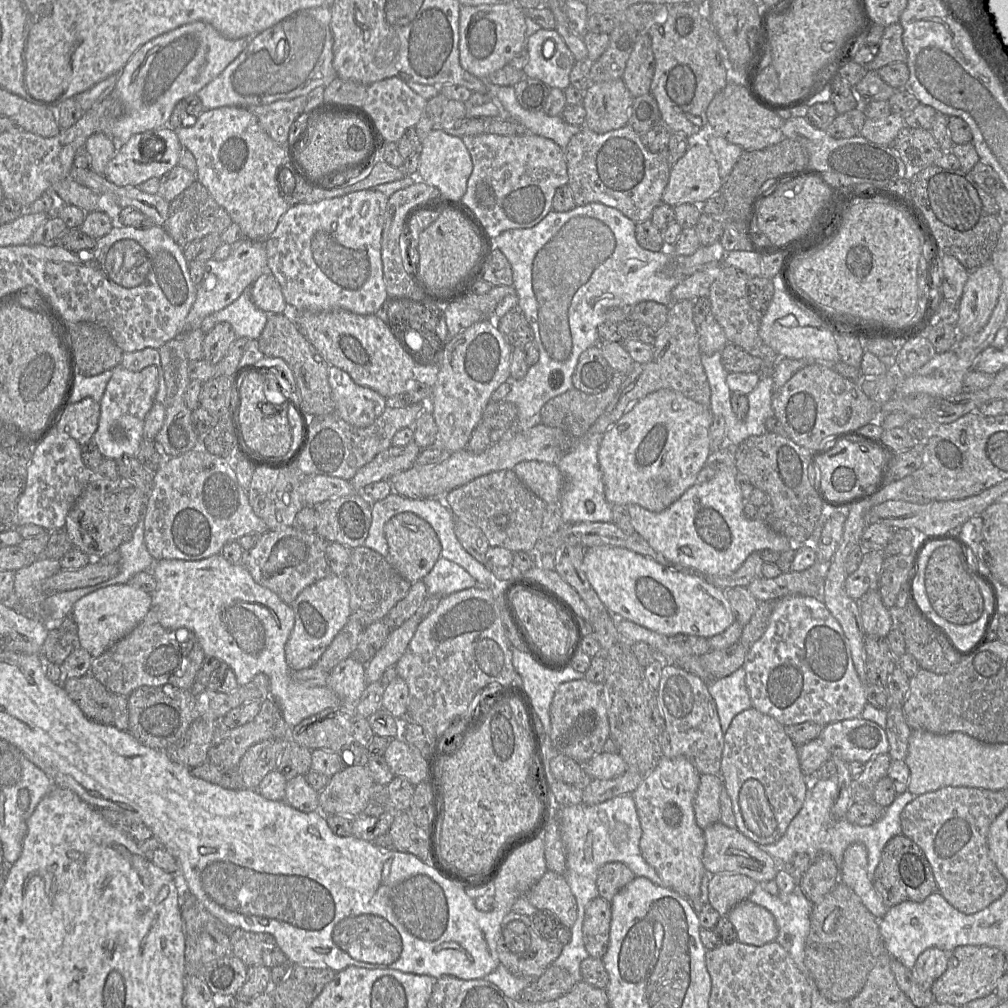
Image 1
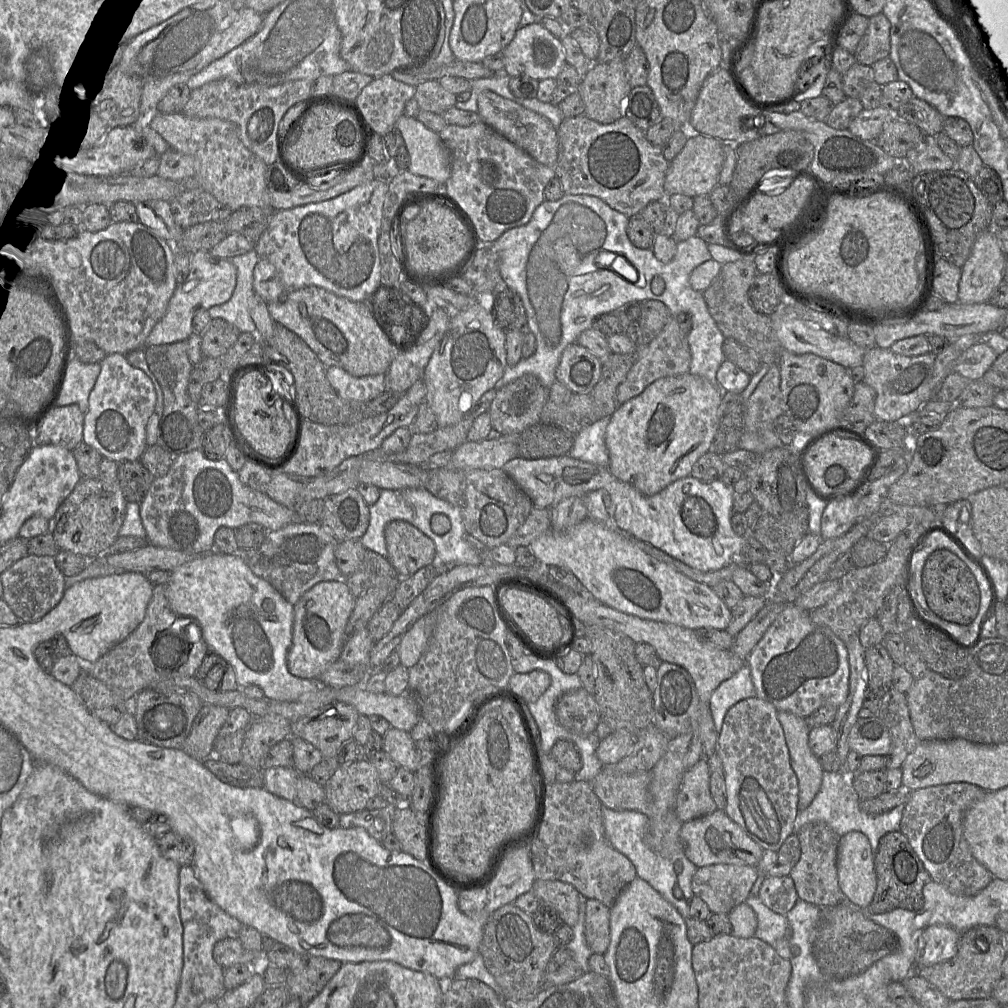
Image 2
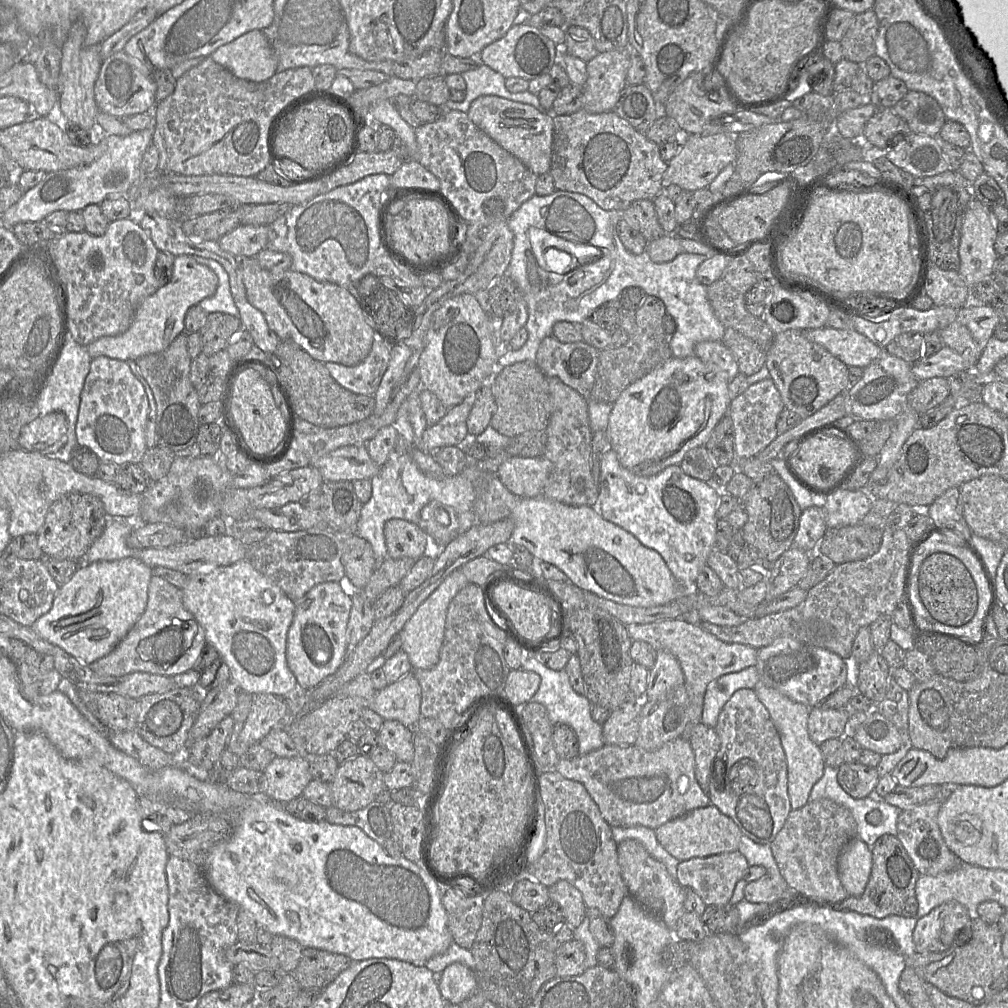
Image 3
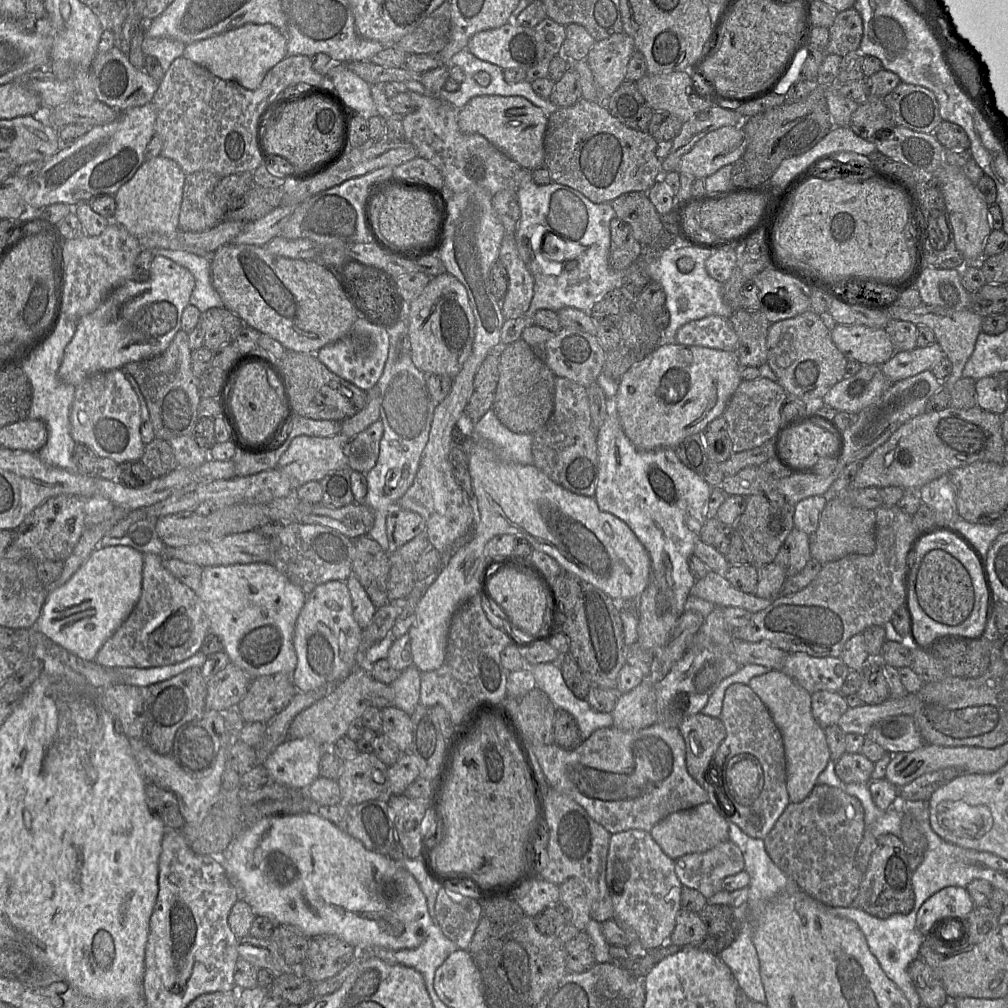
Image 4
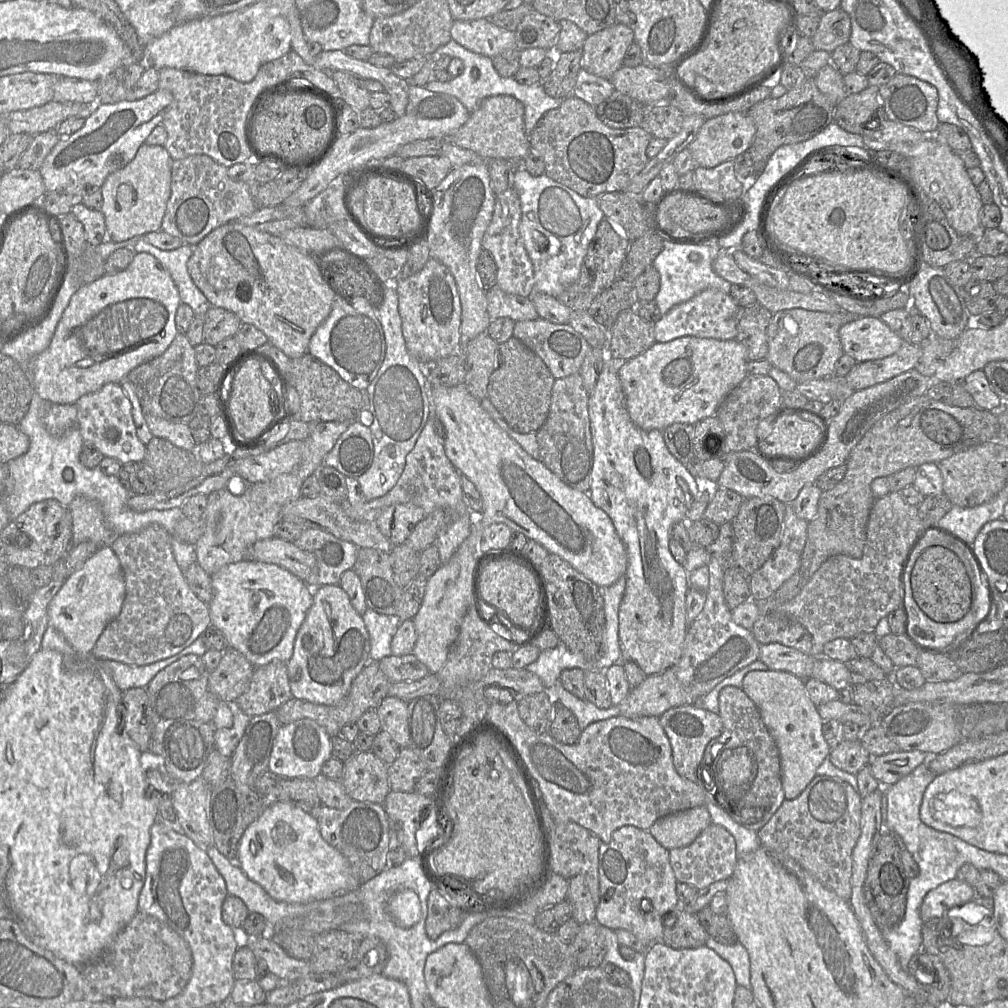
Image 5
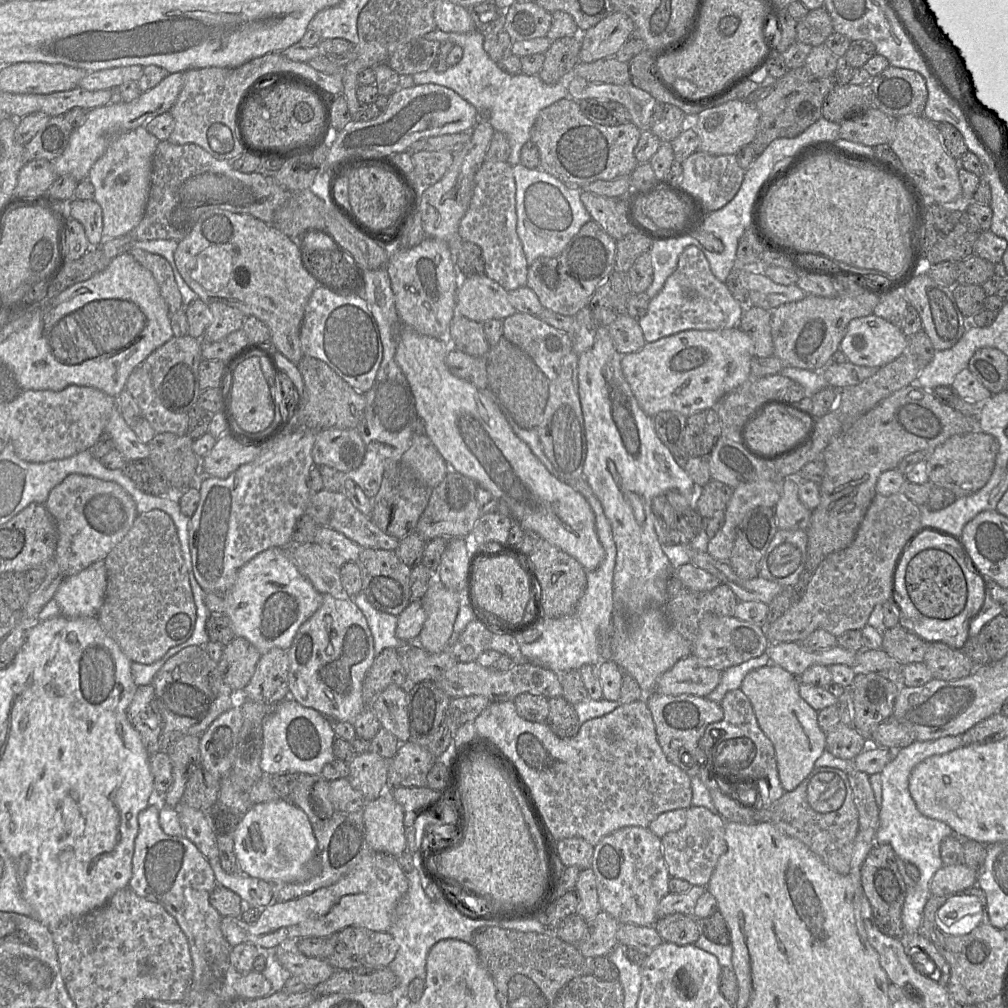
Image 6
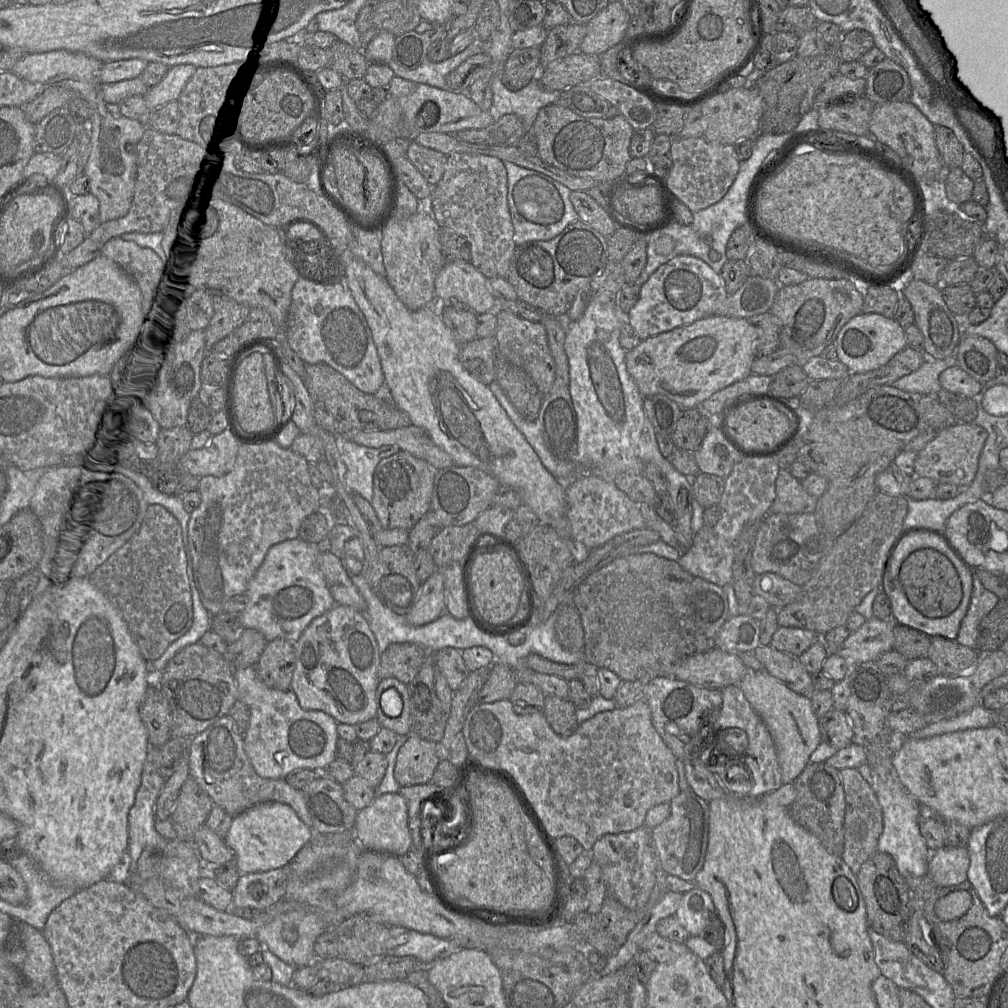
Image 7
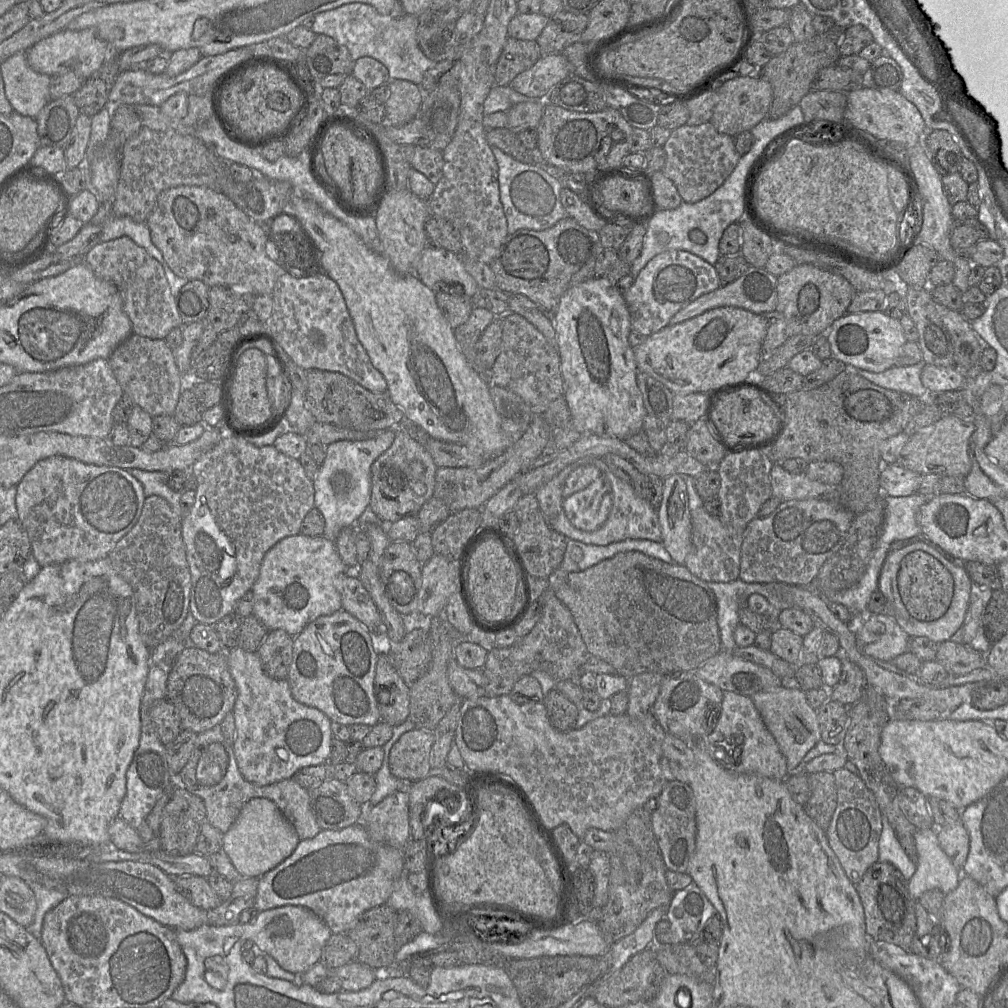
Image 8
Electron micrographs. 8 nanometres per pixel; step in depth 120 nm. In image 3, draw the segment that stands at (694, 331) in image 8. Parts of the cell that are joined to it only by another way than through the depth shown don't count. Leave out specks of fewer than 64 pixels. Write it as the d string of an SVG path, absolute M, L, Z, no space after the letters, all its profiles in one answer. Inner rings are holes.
M696 355L686 358L677 358L672 356L671 358L666 360L661 366L657 366L654 370L652 370L644 377L637 379L633 383L631 383L627 388L623 390L618 399L615 401L610 413L607 428L608 447L615 451L619 463L624 468L639 476L650 477L658 474L668 466L680 465L685 454L689 450L699 446L705 446L715 426L724 415L728 414L728 408L731 402L728 391L728 384L728 375L725 372L714 371L711 366L707 366Z

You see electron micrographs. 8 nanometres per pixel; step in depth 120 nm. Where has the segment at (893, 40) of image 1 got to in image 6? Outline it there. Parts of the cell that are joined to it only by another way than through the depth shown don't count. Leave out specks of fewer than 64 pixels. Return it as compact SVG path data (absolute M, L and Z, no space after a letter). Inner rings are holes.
M823 7L809 10L796 24L797 40L812 47L824 44L832 32L834 29L831 18Z

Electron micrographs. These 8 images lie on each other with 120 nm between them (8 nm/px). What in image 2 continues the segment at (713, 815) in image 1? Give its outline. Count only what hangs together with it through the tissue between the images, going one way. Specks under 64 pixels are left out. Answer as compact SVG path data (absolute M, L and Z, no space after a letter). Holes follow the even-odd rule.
M705 758L683 775L675 811L681 822L703 817L717 809L710 793L709 767Z

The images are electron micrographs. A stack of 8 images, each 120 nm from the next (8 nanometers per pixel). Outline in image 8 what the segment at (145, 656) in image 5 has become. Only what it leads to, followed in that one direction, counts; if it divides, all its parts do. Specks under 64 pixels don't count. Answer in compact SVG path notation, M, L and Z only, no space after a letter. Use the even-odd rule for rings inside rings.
M145 497L141 515L134 527L124 535L107 555L114 570L131 586L136 603L139 634L149 650L165 641L184 622L189 612L191 574L182 538L181 518L162 497Z

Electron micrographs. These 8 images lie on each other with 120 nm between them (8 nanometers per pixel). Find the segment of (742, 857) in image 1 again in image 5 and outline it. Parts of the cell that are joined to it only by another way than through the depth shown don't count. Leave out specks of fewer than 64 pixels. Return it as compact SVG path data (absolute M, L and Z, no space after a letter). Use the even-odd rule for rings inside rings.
M701 806L659 818L648 832L669 851L690 845L711 823L710 814Z

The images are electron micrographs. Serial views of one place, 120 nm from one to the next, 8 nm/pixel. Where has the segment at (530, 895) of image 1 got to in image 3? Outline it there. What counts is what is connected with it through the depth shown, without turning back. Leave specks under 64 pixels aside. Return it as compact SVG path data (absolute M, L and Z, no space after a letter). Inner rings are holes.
M560 880L548 887L550 902L559 905L564 922L577 928L586 916L586 906L581 892L566 880Z

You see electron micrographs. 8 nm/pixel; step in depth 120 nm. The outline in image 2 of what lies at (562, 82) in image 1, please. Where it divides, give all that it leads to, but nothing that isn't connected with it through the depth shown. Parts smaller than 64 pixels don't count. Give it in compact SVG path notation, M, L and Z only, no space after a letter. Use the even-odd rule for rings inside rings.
M540 22L521 27L513 40L501 51L505 71L510 77L528 76L536 80L556 79L566 63L565 50L559 38Z

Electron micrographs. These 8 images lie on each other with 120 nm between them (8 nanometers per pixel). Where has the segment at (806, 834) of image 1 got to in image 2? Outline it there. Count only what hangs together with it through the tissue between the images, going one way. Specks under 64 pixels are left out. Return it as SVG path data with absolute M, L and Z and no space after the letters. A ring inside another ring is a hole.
M824 771L821 787L819 791L817 792L811 803L808 805L808 807L798 812L797 814L797 817L794 821L793 834L796 834L802 827L813 822L825 823L832 830L834 830L840 837L844 836L849 832L862 832L867 836L870 842L873 852L873 862L874 862L874 855L877 852L877 848L881 837L888 832L900 831L900 822L902 819L904 804L898 805L893 809L878 815L871 815L871 814L864 813L860 809L859 804L860 804L860 798L858 797L857 793L855 792L851 784L851 772L849 771L825 772Z

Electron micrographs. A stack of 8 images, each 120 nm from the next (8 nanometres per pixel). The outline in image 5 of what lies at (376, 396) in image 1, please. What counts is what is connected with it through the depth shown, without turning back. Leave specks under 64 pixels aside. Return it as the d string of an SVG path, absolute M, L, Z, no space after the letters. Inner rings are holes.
M336 297L329 316L312 335L308 353L331 367L354 388L365 391L376 376L386 353L382 325L364 298Z

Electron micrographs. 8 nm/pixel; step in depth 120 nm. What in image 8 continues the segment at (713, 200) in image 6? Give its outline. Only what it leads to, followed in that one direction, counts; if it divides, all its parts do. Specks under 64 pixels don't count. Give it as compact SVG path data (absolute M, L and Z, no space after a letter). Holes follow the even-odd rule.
M711 122L696 126L685 124L672 130L663 148L666 162L662 172L675 184L682 200L687 203L711 195L732 173L740 158L733 137L718 132Z

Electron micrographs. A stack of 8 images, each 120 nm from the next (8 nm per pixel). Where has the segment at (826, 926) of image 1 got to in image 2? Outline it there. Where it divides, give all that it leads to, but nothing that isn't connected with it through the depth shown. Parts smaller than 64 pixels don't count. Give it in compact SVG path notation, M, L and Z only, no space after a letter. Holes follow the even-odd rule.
M847 900L820 908L821 918L810 942L813 956L827 979L847 980L861 975L876 961L899 951L899 939L892 931L870 920L868 913Z

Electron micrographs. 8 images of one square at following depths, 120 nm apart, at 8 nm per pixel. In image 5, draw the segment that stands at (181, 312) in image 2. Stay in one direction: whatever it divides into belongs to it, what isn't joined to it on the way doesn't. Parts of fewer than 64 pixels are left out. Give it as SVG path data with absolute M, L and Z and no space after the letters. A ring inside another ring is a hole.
M136 253L132 262L122 271L114 274L105 274L94 282L82 285L71 297L68 306L64 310L56 327L49 346L29 362L34 391L45 401L60 404L75 404L77 400L88 393L101 389L107 383L120 383L126 379L127 374L135 367L162 355L178 334L175 324L175 316L178 306L181 304L178 289L170 273L162 264L149 253Z

